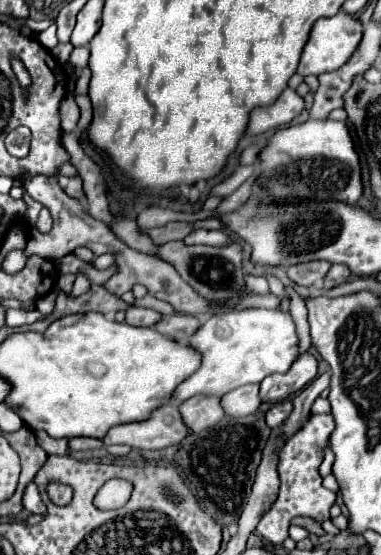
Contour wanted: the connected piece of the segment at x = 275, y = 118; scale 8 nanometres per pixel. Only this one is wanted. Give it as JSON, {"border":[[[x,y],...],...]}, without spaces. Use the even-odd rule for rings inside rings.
{"border":[[[286,88],[278,100],[270,106],[258,106],[250,112],[246,134],[262,134],[270,128],[280,128],[292,122],[304,108],[304,100],[290,88]]]}

